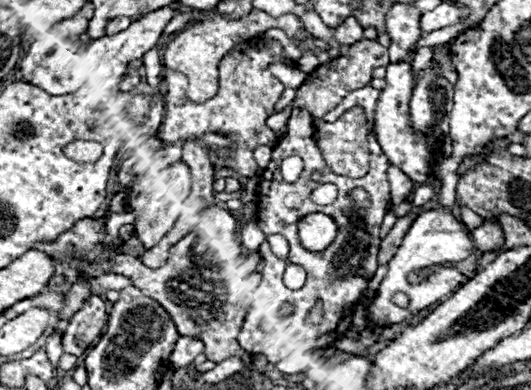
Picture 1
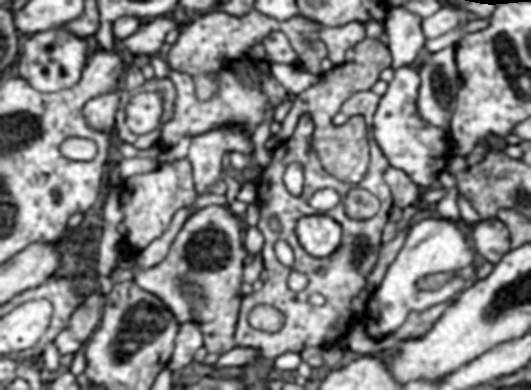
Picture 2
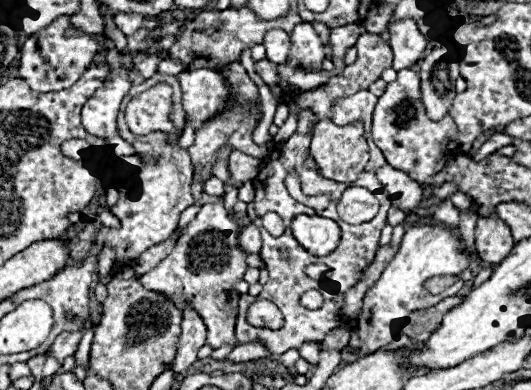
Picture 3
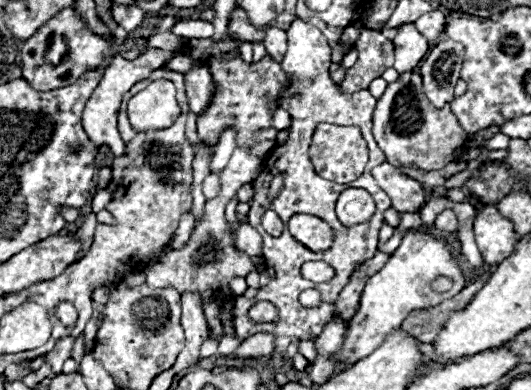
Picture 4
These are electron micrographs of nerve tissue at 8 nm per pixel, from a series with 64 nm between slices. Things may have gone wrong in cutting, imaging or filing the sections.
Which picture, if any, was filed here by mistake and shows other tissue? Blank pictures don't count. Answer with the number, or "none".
none

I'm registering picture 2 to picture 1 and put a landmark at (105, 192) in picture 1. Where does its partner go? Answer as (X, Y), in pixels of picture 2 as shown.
(101, 188)

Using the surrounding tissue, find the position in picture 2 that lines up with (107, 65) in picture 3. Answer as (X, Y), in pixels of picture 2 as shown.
(107, 65)

